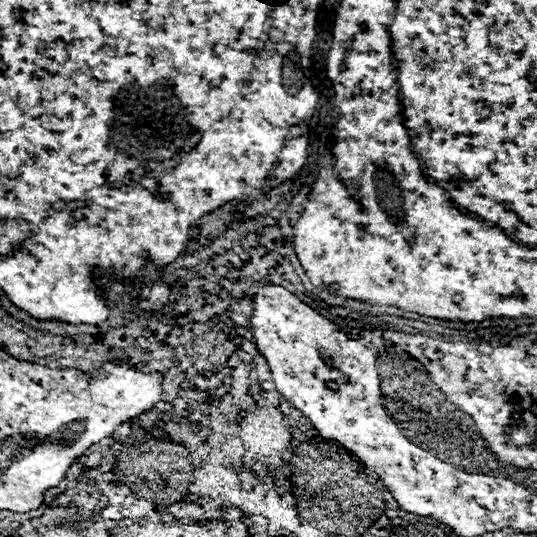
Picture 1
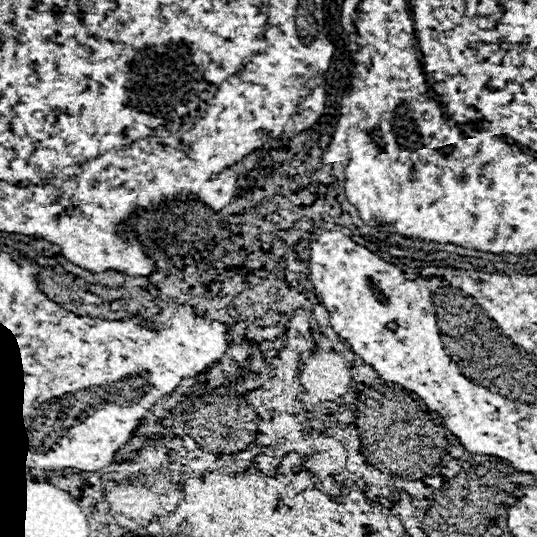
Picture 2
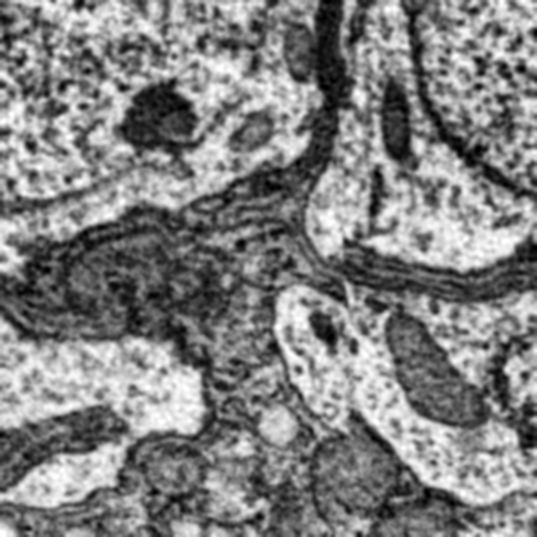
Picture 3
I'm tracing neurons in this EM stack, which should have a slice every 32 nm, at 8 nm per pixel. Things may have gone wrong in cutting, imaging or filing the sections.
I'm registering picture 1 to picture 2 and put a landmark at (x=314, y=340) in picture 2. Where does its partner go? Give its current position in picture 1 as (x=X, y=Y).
(x=254, y=394)

